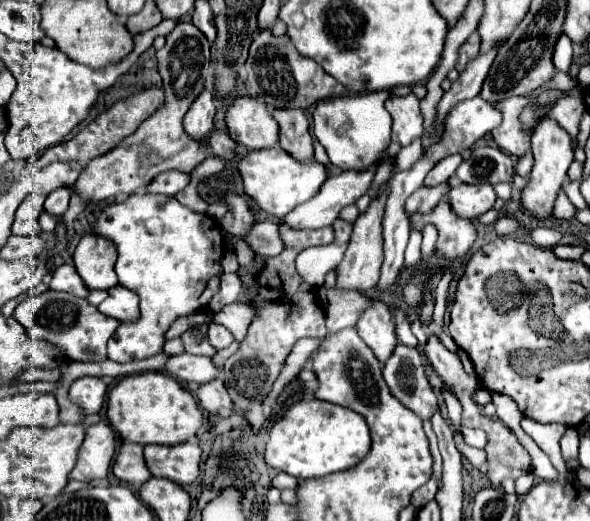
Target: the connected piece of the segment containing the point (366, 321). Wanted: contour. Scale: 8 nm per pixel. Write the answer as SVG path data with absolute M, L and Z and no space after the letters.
M375 302L373 306L369 306L357 322L357 332L363 338L363 342L367 342L367 346L373 350L373 354L379 358L381 366L385 366L387 358L391 358L395 346L399 344L387 304Z

